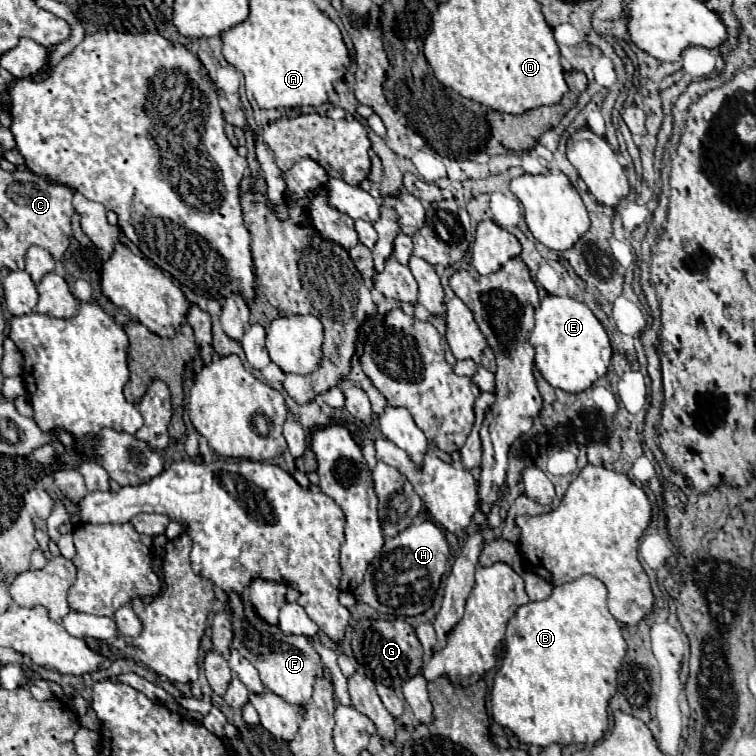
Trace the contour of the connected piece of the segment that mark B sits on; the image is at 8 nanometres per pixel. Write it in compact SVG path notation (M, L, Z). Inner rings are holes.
M582 576L556 586L546 600L516 610L506 628L506 652L492 686L492 718L510 728L520 742L546 748L550 744L596 744L608 730L608 704L616 694L618 672L626 656L626 640L606 604L606 586L596 576Z

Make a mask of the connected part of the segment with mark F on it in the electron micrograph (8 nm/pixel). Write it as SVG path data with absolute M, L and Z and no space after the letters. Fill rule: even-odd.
M232 594L228 598L228 612L232 616L232 626L236 630L236 636L232 640L232 648L236 648L260 674L260 680L264 686L284 698L290 704L306 706L312 698L314 682L324 674L324 664L308 638L304 636L286 636L278 626L266 624L246 600Z

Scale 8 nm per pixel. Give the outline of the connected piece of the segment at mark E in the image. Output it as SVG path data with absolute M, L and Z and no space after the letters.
M546 296L542 300L540 308L536 310L536 326L530 332L530 344L536 350L536 368L546 382L552 388L574 394L584 392L598 378L606 376L612 360L612 346L600 320L586 304L568 296Z

